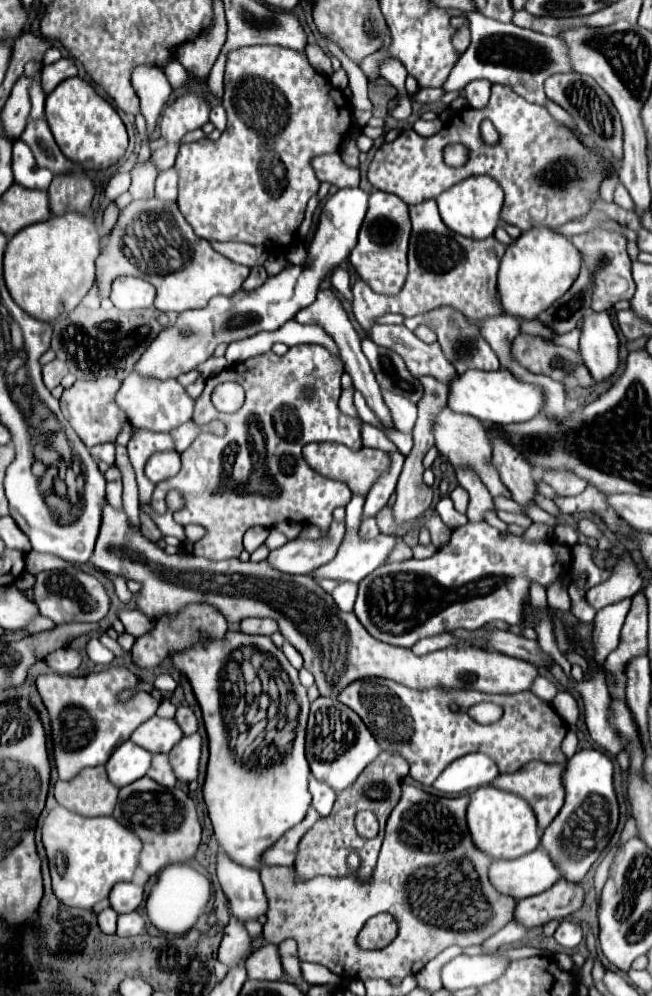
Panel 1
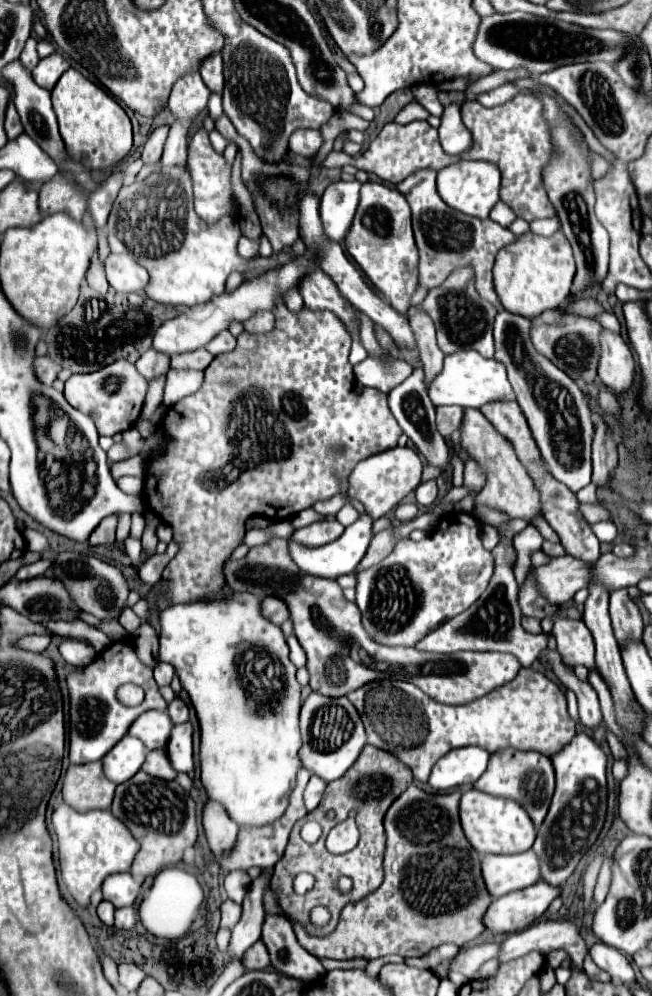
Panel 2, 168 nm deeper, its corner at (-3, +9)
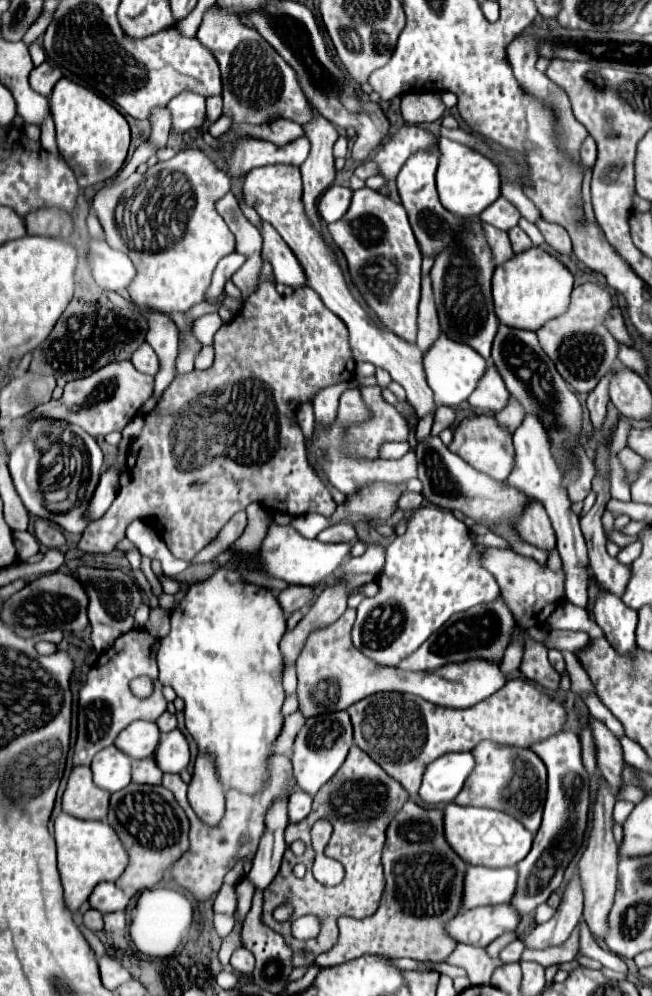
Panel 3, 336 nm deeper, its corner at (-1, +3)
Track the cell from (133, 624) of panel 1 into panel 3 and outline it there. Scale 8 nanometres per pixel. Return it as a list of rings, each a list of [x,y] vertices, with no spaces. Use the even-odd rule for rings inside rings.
[[[216,569],[208,579],[188,587],[186,595],[172,611],[170,633],[160,641],[158,679],[164,685],[170,685],[178,697],[184,699],[186,729],[196,739],[200,751],[214,753],[224,789],[236,787],[248,795],[254,795],[262,789],[262,781],[266,777],[266,757],[270,757],[270,747],[278,737],[284,721],[280,715],[280,707],[284,703],[284,663],[278,649],[284,631],[286,617],[270,589],[244,581],[240,571]]]

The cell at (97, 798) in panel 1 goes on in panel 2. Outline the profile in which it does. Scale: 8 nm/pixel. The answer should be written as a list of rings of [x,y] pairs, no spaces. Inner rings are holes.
[[[102,761],[84,763],[84,765],[70,765],[64,777],[62,795],[64,801],[78,809],[110,809],[114,797],[116,783],[112,783],[104,771]]]

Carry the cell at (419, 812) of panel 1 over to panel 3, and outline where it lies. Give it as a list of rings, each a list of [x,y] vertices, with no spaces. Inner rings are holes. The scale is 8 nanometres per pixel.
[[[406,801],[388,825],[382,865],[386,873],[386,889],[378,911],[362,921],[340,917],[338,943],[328,953],[322,953],[322,957],[316,957],[316,965],[332,967],[362,955],[382,953],[394,959],[410,957],[438,963],[454,951],[456,943],[448,933],[444,933],[444,921],[460,911],[466,863],[444,839],[442,811],[422,809],[414,801]]]

